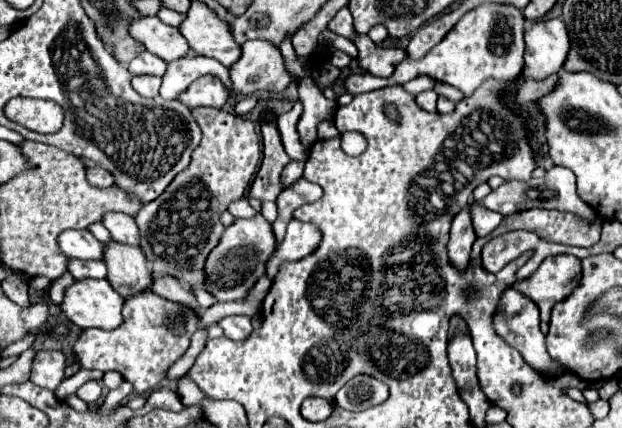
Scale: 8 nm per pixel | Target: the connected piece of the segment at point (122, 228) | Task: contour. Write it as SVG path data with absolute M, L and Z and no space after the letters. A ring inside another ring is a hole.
M110 212L104 216L104 226L110 230L110 234L116 242L140 246L140 230L132 216L120 214L120 212Z

